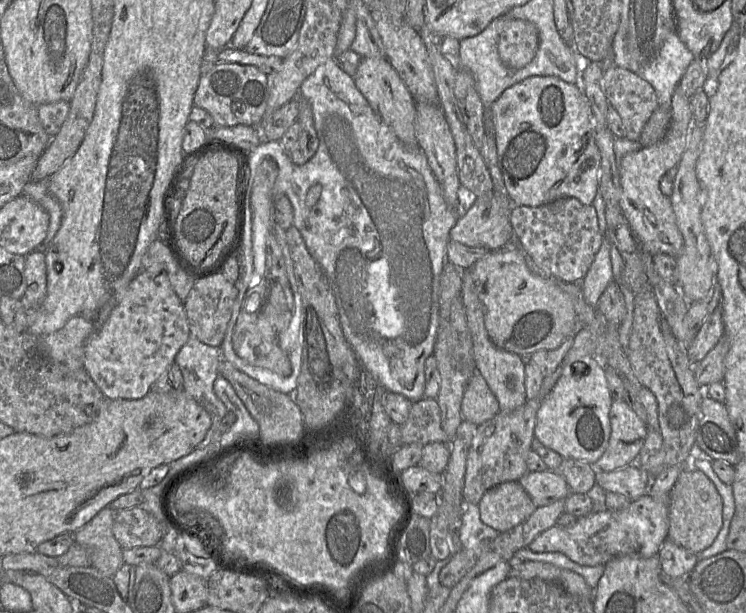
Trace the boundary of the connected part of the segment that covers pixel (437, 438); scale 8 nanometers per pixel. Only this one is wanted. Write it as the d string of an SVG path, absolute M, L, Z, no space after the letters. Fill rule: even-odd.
M422 398L413 402L408 419L400 426L403 445L442 442L451 445L441 426L440 407L436 399Z

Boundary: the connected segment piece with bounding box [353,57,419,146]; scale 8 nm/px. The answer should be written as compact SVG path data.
M385 57L362 58L353 79L372 109L397 138L408 146L419 146L415 135L416 102L389 61Z

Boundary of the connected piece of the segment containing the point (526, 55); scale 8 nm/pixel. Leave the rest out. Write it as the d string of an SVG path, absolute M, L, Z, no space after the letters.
M513 19L504 25L500 33L498 53L506 67L517 70L533 60L538 46L536 26L526 20Z

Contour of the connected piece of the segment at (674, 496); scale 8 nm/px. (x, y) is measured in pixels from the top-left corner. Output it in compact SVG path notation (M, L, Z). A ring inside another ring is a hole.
M685 467L669 493L668 504L667 538L695 554L713 544L723 526L723 499L706 474L697 468Z

